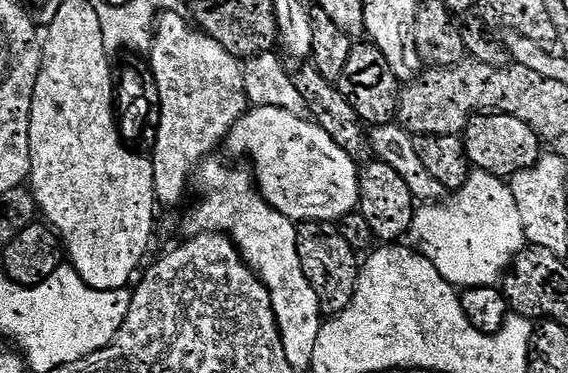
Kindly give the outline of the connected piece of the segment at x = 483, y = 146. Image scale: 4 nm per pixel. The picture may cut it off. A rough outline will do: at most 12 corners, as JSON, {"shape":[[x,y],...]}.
{"shape":[[499,112],[463,129],[468,162],[510,179],[543,152],[529,125]]}

